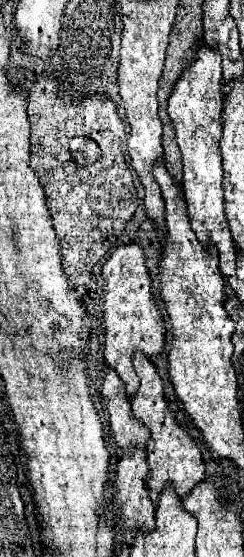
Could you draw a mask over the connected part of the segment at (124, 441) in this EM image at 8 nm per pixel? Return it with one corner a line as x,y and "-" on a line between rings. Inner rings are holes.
105,368
101,396
109,412
109,424
117,448
123,452
135,448
145,450
149,442
149,430
133,416
131,402
125,394
125,386
111,368

